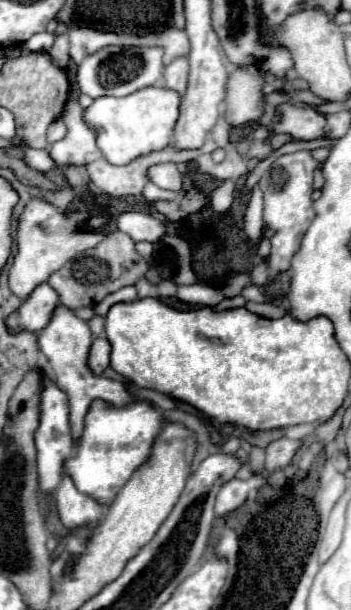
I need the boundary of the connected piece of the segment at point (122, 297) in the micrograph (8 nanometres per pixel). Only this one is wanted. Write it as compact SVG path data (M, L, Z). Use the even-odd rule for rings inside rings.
M124 286L120 292L114 292L114 294L106 296L94 310L96 310L96 314L106 316L106 314L108 314L106 310L108 310L112 304L118 304L118 302L132 302L132 300L136 300L136 298L138 298L136 288L134 288L134 286Z

